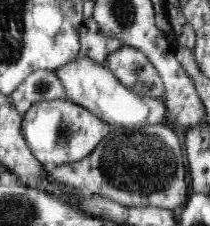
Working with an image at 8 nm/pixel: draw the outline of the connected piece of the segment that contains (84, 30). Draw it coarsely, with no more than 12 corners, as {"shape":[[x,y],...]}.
{"shape":[[96,21],[80,26],[79,56],[104,63],[121,47],[101,34]]}

